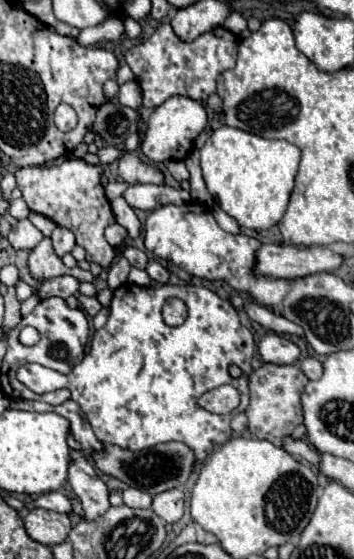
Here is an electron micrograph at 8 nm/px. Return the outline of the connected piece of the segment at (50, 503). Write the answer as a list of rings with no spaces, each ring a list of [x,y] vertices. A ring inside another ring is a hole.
[[[47,492],[47,494],[37,496],[35,506],[45,508],[45,510],[55,510],[55,512],[65,512],[65,514],[71,512],[71,504],[61,492]]]

